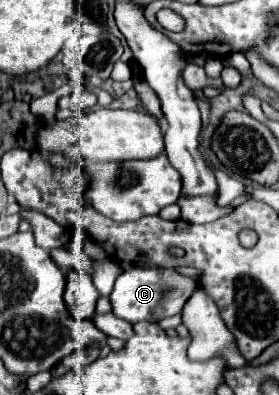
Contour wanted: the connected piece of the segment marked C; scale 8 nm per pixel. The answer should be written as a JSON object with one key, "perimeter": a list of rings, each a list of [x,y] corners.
{"perimeter":[[[160,267],[128,269],[126,273],[120,273],[110,293],[112,313],[120,319],[126,319],[128,323],[160,321],[164,317],[172,317],[182,311],[184,303],[188,301],[188,295],[194,291],[194,285],[196,285],[194,279],[180,275],[174,269],[160,269]]]}

